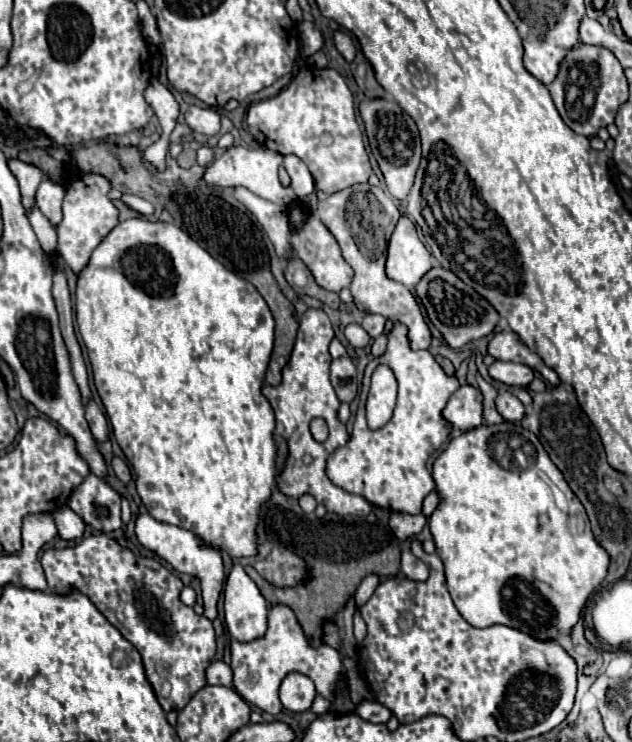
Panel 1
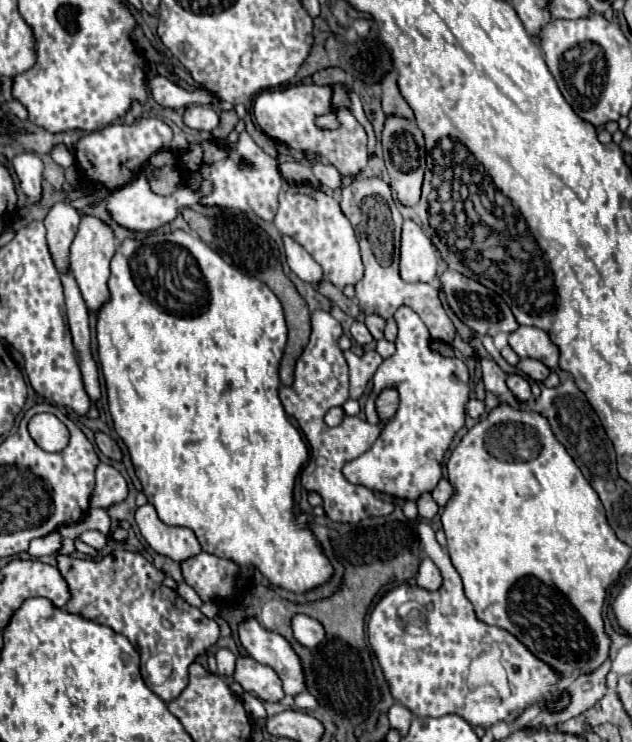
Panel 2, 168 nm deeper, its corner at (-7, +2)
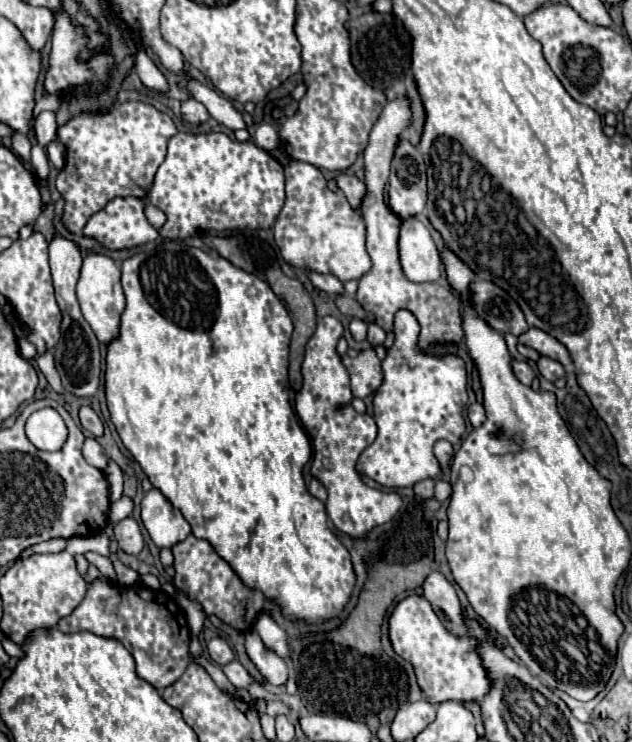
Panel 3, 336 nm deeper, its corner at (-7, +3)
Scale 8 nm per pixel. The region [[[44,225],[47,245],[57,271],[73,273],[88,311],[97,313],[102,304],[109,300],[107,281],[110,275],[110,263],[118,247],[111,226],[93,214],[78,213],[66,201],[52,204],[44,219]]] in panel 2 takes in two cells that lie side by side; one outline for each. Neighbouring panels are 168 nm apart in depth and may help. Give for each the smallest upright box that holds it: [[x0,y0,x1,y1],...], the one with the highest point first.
[[44,201,80,273],[70,213,118,313]]

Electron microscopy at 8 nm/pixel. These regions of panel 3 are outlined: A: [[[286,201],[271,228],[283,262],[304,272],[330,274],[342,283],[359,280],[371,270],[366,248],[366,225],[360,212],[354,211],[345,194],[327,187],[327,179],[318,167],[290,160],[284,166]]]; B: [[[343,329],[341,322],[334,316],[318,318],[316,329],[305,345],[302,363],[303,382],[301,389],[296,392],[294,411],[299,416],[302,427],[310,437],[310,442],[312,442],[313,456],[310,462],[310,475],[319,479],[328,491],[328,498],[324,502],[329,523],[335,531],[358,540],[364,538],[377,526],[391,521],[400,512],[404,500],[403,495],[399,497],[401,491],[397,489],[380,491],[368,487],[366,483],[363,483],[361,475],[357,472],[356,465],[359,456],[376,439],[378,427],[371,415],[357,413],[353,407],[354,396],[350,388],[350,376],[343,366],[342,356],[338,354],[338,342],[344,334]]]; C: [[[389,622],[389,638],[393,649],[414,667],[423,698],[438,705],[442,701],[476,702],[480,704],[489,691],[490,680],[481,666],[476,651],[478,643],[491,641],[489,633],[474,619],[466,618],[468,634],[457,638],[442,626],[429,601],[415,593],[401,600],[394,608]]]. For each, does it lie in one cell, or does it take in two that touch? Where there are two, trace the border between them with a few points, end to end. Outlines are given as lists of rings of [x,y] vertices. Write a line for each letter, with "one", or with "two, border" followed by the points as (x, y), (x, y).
A: one
B: one
C: one

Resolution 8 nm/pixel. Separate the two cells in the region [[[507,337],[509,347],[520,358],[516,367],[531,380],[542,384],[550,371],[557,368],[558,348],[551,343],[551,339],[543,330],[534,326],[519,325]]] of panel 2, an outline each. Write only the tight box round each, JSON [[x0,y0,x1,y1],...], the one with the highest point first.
[[507,325,558,371],[516,358,550,384]]

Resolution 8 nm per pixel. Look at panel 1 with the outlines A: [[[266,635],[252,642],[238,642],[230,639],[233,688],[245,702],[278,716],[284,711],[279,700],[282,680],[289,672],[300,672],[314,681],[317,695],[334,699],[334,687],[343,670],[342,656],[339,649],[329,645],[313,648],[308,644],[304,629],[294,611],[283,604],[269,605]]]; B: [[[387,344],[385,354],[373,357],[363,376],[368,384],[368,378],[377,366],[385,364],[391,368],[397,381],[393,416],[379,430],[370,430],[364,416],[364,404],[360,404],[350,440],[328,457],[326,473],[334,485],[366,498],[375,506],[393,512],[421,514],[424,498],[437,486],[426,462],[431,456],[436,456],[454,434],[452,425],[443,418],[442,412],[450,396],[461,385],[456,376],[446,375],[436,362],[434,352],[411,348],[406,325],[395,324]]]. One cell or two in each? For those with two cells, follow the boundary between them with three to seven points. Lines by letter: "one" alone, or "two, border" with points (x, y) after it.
A: one
B: one

